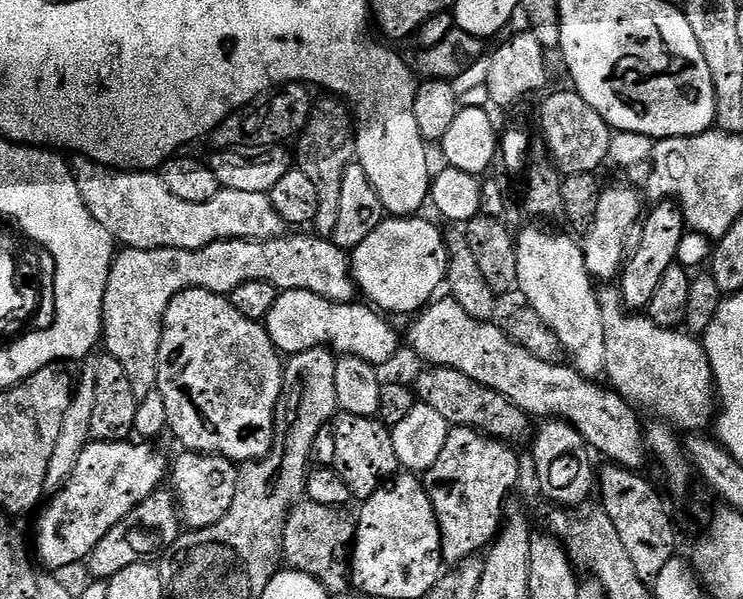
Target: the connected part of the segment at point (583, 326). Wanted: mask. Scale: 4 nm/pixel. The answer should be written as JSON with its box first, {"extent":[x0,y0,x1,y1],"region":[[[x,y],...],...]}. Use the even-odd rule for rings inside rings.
{"extent":[515,227,604,378],"region":[[[543,227],[524,228],[515,237],[516,241],[516,283],[515,287],[525,296],[527,305],[536,312],[541,322],[552,329],[560,339],[560,347],[565,353],[572,355],[571,367],[585,378],[599,377],[604,370],[604,316],[600,313],[600,304],[592,297],[594,280],[584,268],[581,256],[581,245],[568,236],[555,236],[552,232],[543,232]]]}

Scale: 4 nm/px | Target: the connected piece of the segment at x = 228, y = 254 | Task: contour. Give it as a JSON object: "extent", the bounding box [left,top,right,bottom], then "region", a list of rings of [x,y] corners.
{"extent":[102,235,353,401],"region":[[[315,235],[312,236],[284,236],[281,238],[281,240],[268,240],[265,242],[265,244],[256,244],[260,242],[255,242],[253,239],[251,240],[219,240],[218,242],[211,244],[210,246],[206,246],[205,248],[199,248],[198,250],[178,250],[177,248],[159,248],[158,250],[138,250],[137,248],[124,248],[123,250],[117,251],[115,253],[114,259],[111,261],[110,267],[112,269],[109,270],[107,269],[106,272],[106,279],[103,281],[102,284],[102,324],[103,324],[103,332],[102,332],[102,344],[103,347],[108,347],[105,348],[107,355],[110,355],[117,361],[117,363],[123,364],[126,367],[126,373],[128,375],[128,381],[132,384],[132,392],[136,396],[137,401],[142,401],[148,397],[150,393],[153,392],[153,390],[157,387],[158,384],[158,371],[156,372],[156,359],[159,358],[160,356],[160,348],[162,349],[162,323],[163,323],[163,318],[164,318],[164,310],[166,306],[168,305],[173,298],[178,295],[180,292],[185,292],[186,290],[190,290],[191,288],[201,288],[202,290],[210,290],[211,292],[218,292],[221,294],[230,294],[234,289],[236,289],[238,286],[242,286],[243,284],[250,284],[252,282],[258,282],[258,281],[263,281],[266,284],[272,285],[273,288],[279,290],[280,292],[289,292],[290,290],[306,290],[310,294],[316,294],[318,296],[321,296],[322,298],[326,298],[327,300],[332,301],[333,304],[347,304],[349,301],[353,299],[352,292],[353,289],[350,287],[350,276],[349,276],[349,268],[350,268],[350,256],[347,251],[343,248],[339,248],[338,245],[333,244],[331,239],[328,238],[317,238]]]}

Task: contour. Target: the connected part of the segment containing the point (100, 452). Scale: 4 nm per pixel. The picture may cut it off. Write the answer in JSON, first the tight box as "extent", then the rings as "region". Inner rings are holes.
{"extent":[36,439,170,570],"region":[[[127,439],[101,440],[99,442],[89,442],[81,450],[77,462],[73,465],[68,479],[64,481],[62,487],[51,498],[52,505],[40,516],[40,521],[36,524],[36,552],[40,555],[43,566],[48,570],[58,570],[54,568],[68,568],[71,564],[87,561],[88,555],[106,538],[106,534],[122,518],[130,514],[146,498],[150,498],[153,492],[165,483],[170,472],[169,457],[164,457],[158,449],[152,448],[151,443],[135,442],[127,444]]]}

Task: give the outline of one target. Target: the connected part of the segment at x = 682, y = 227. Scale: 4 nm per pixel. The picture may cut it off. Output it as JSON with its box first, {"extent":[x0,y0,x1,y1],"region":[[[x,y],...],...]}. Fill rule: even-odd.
{"extent":[618,202,686,309],"region":[[[660,202],[656,209],[643,217],[640,228],[640,241],[636,249],[631,249],[630,255],[623,261],[622,271],[618,276],[620,282],[620,296],[628,308],[647,309],[648,303],[660,286],[660,281],[668,275],[676,264],[679,243],[686,233],[686,222],[683,213],[670,202]],[[668,203],[668,204],[664,204]],[[644,224],[644,225],[643,225]],[[632,254],[632,257],[631,257]]]}

